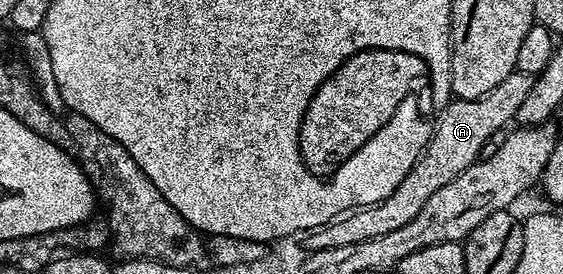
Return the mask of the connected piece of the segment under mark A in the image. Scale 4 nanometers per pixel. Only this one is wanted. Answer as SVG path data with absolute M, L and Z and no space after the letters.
M511 73L486 95L478 99L461 101L453 99L446 108L439 110L440 118L436 121L436 130L431 130L428 144L424 146L420 158L410 167L410 171L398 183L398 187L390 195L386 195L373 205L361 204L346 213L340 213L334 220L328 221L320 228L311 230L302 244L306 250L329 249L330 247L350 247L350 243L362 243L366 239L378 239L378 235L386 235L390 231L410 223L426 199L446 187L450 179L458 179L466 167L480 160L480 152L494 131L513 124L518 107L522 107L522 99L526 99L526 91L530 91L534 77L530 73Z

